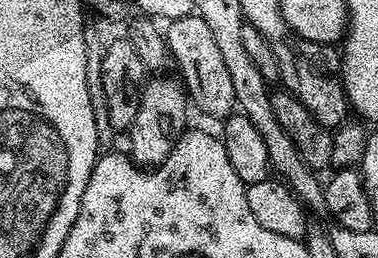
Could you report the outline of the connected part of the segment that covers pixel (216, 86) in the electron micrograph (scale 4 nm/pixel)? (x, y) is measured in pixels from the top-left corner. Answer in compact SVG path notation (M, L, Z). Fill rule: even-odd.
M199 16L184 17L168 22L164 26L166 45L169 48L169 56L181 68L179 74L183 82L183 88L191 102L192 108L209 117L224 119L238 108L235 99L235 87L231 84L231 74L227 72L227 66L219 52L219 46L215 43L207 23Z

